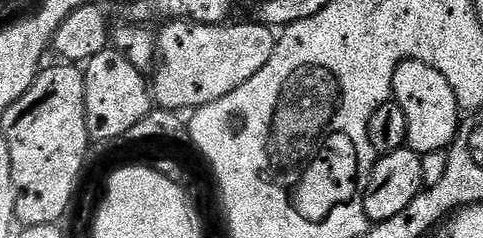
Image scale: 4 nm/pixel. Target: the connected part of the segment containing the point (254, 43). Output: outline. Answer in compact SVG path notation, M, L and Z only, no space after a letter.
M255 21L229 22L227 25L201 23L166 23L155 36L156 61L150 79L150 90L157 108L184 113L202 105L210 105L226 93L234 93L238 85L246 85L276 48L277 32L261 27Z

